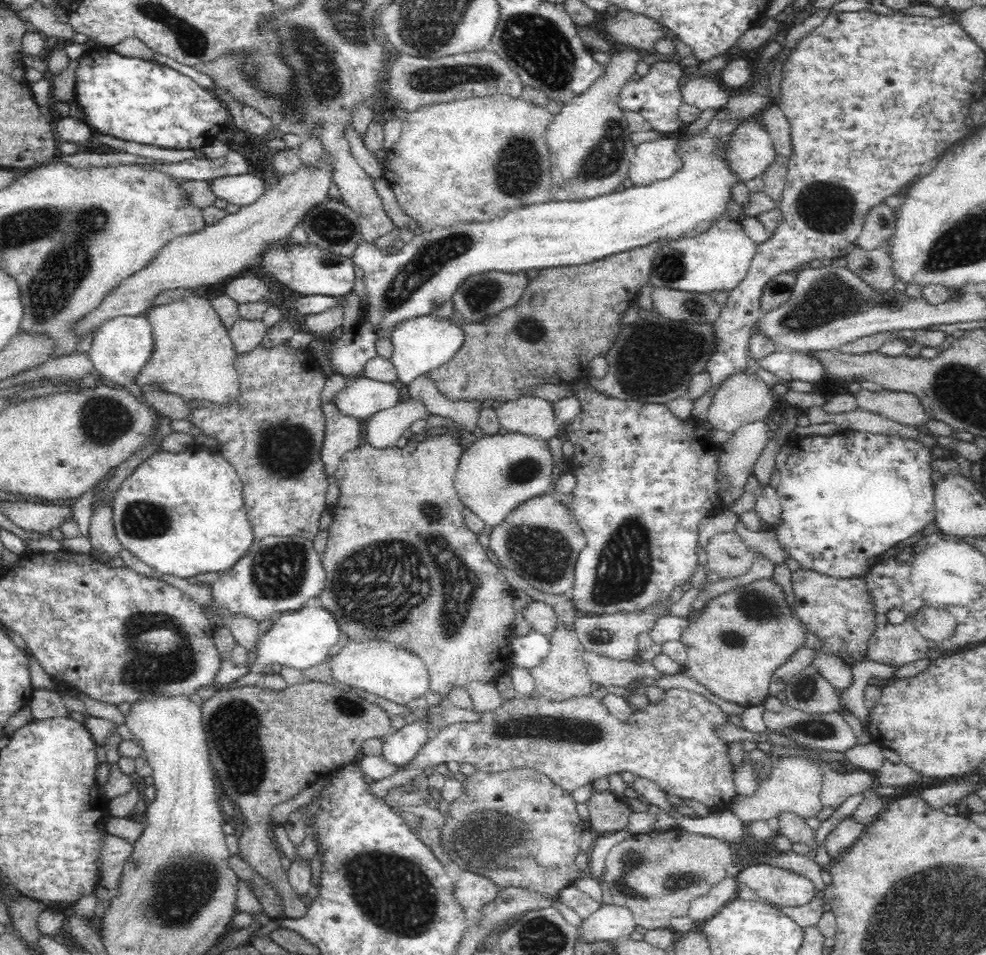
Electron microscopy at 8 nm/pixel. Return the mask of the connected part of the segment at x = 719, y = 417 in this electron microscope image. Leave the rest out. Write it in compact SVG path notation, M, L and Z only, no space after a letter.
M740 369L731 372L720 381L720 386L714 388L712 402L708 406L708 422L711 428L723 430L731 433L741 424L752 422L758 419L767 420L769 412L774 408L776 396L772 394L772 388L766 384L758 372L746 372Z

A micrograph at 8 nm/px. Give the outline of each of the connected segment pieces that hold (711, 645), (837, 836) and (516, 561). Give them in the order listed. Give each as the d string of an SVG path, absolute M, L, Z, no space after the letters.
M776 577L766 580L754 580L746 586L736 586L724 594L714 595L702 607L702 612L689 622L680 636L687 654L687 665L692 678L710 690L712 694L726 700L736 702L740 706L758 706L768 698L768 685L776 668L790 660L790 656L804 647L809 631L795 608L790 606L784 588L778 584Z
M854 811L846 814L842 820L839 820L834 829L824 840L826 850L830 851L830 858L836 860L838 855L846 852L860 838L865 831L866 826L862 821L854 819Z
M551 491L542 493L542 496L534 496L532 500L524 500L518 504L518 508L510 511L510 514L498 524L487 530L489 536L489 548L494 560L499 566L512 570L521 576L538 592L542 594L569 594L574 582L574 568L581 548L586 544L586 536L582 528L575 521L573 512L566 508L559 500L559 496Z

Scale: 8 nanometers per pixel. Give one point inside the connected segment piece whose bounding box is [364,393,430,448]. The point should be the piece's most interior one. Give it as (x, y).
(382, 430)

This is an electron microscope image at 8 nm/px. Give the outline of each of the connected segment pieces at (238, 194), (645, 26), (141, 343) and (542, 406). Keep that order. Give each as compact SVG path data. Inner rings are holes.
M246 173L215 178L211 187L216 198L242 206L254 202L266 190L266 180L262 174Z
M619 9L614 16L604 12L604 16L596 18L596 22L606 28L606 34L617 43L649 53L654 53L652 44L665 33L662 25L651 17L630 10Z
M144 314L138 316L113 316L103 320L95 329L92 344L88 348L88 358L94 368L108 377L113 385L128 389L134 396L140 396L140 388L135 384L125 384L130 375L135 375L148 360L153 349L152 331Z
M522 396L496 405L495 413L508 433L522 433L544 441L558 434L559 425L548 400Z

